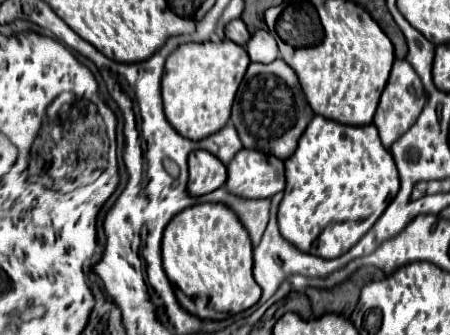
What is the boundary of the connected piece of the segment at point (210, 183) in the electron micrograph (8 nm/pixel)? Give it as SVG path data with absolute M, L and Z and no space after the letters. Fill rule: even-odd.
M203 149L189 155L187 191L191 197L201 197L219 189L225 183L225 179L227 179L227 169L215 155Z

